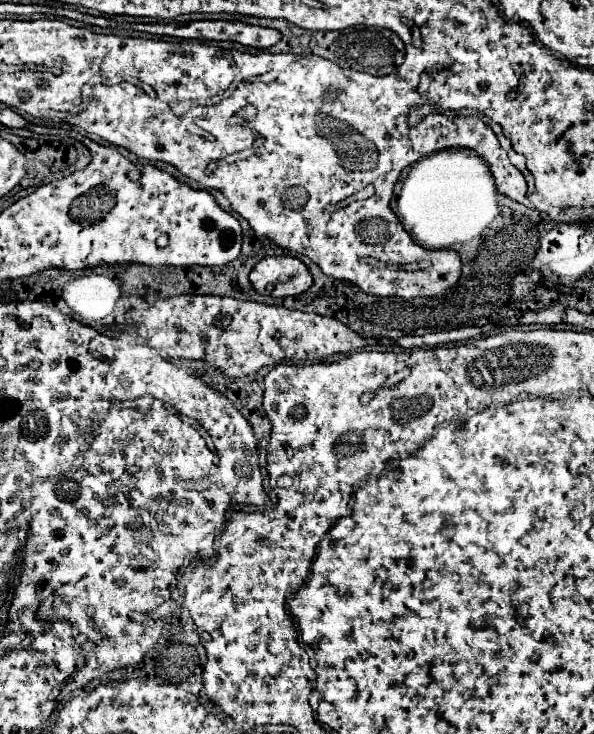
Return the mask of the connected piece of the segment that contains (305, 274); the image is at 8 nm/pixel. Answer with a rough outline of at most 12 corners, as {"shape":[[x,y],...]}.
{"shape":[[266,256],[250,272],[260,294],[298,296],[312,284],[294,256]]}

